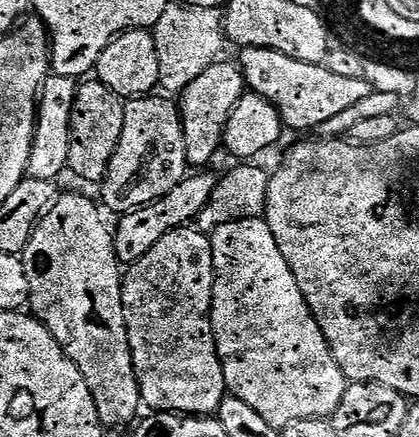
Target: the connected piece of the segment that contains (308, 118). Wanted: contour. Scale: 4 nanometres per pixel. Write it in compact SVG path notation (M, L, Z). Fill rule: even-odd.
M246 46L241 55L241 73L245 79L246 86L256 95L269 102L281 116L282 124L289 130L295 131L313 131L321 129L336 121L335 125L341 129L345 123L343 118L347 117L349 121L360 120L364 117L373 117L375 114L386 112L391 106L389 94L375 91L363 95L362 89L365 89L364 82L353 79L346 74L341 75L327 68L326 66L305 64L302 61L291 59L279 52L271 52L269 49L255 48Z

